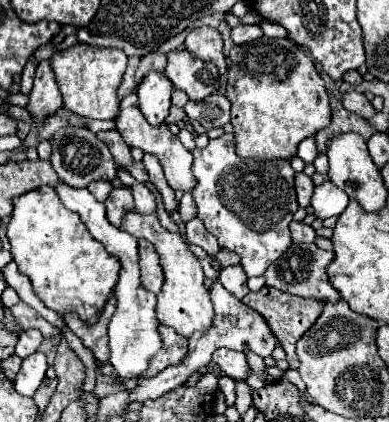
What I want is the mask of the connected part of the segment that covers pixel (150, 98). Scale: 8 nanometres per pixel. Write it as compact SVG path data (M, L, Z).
M148 73L138 87L138 107L150 125L166 123L170 109L170 93L172 83L164 77L164 73Z

